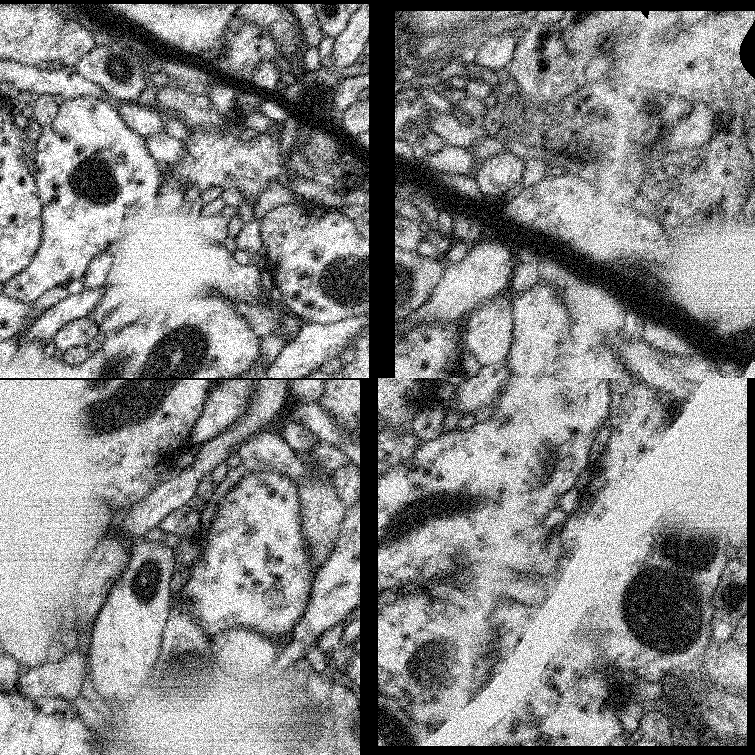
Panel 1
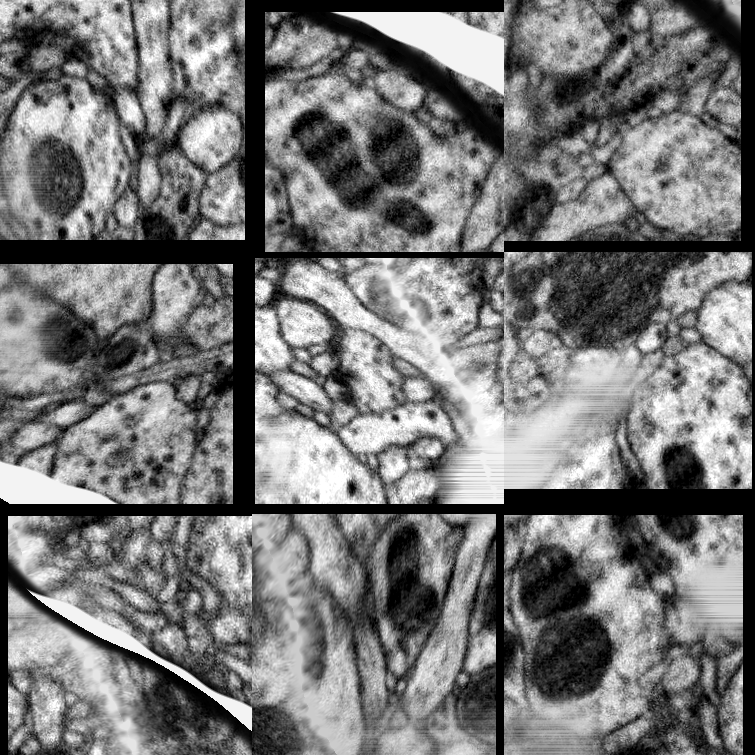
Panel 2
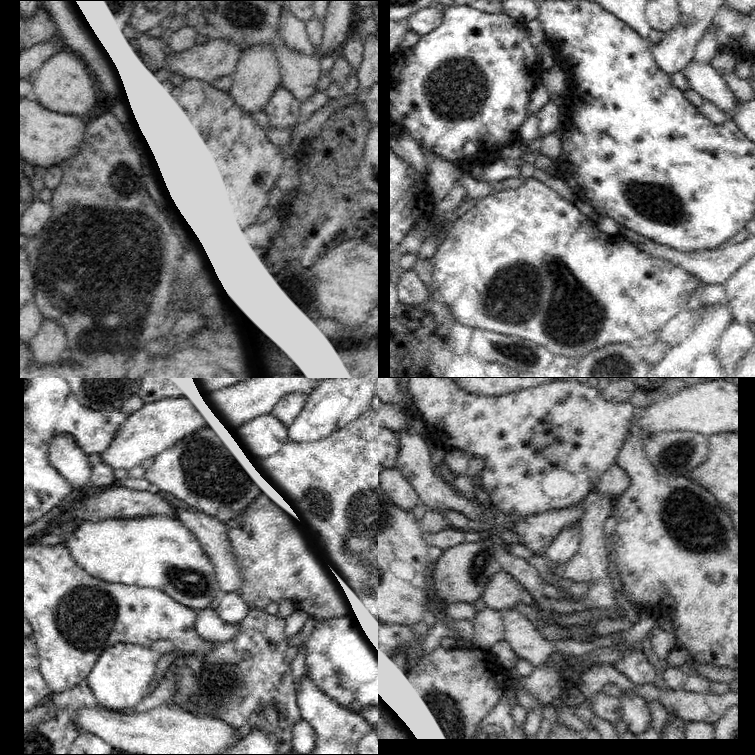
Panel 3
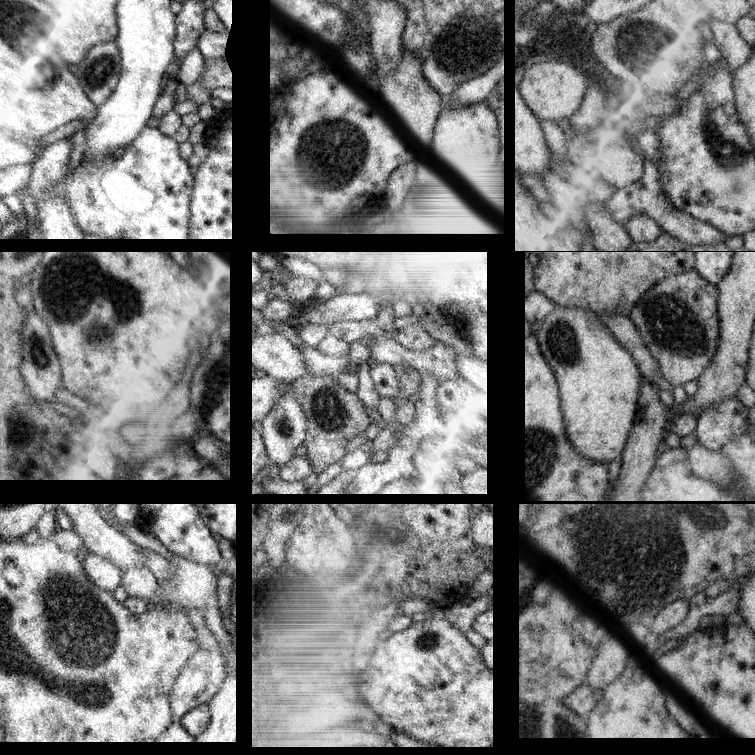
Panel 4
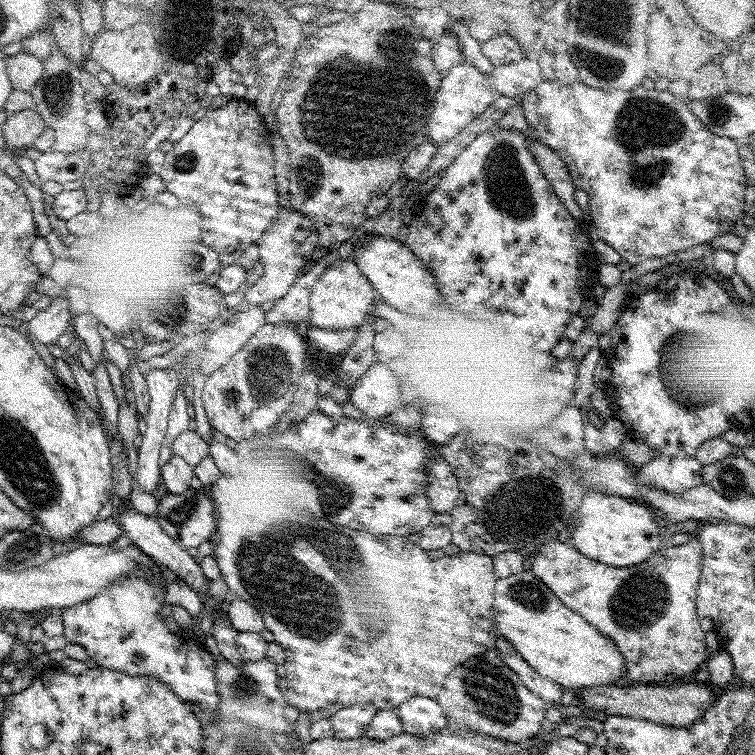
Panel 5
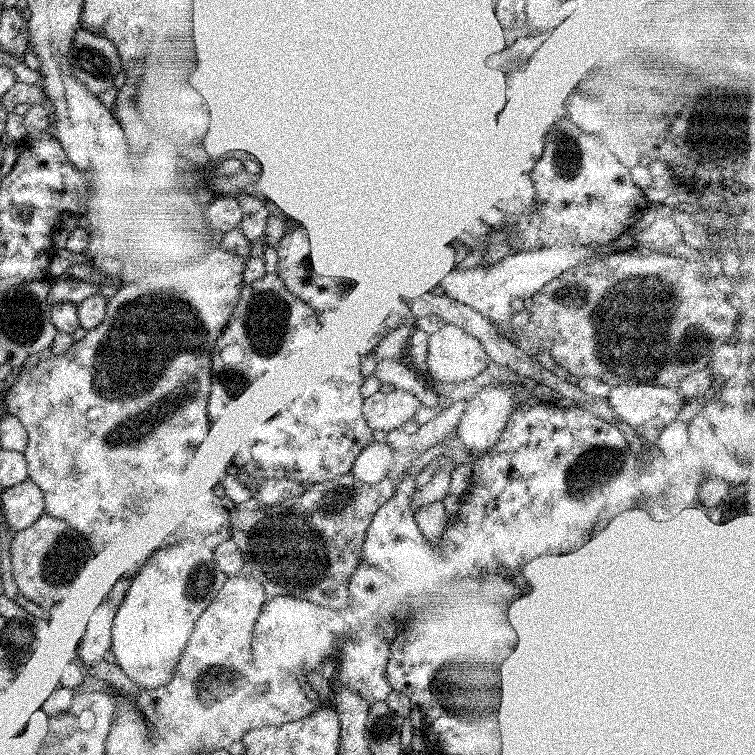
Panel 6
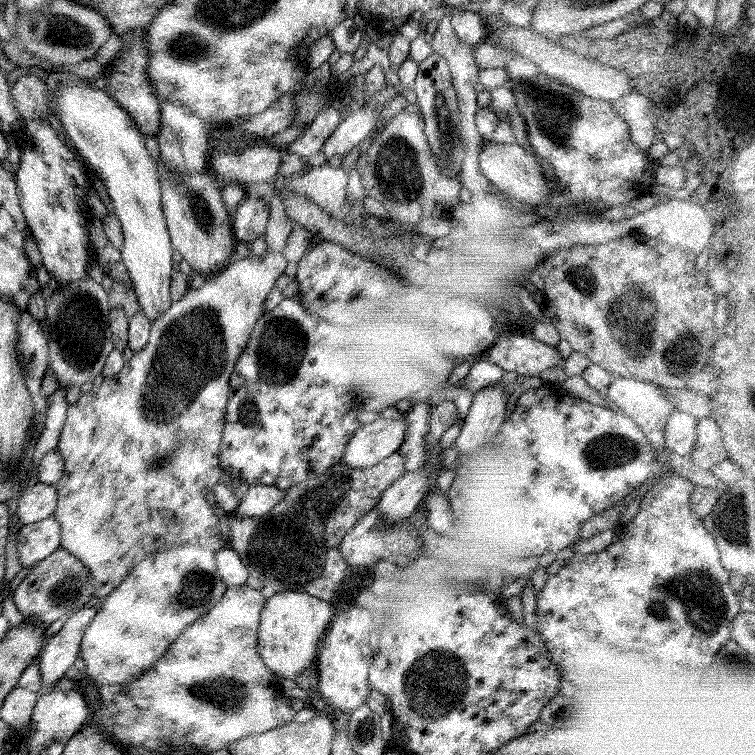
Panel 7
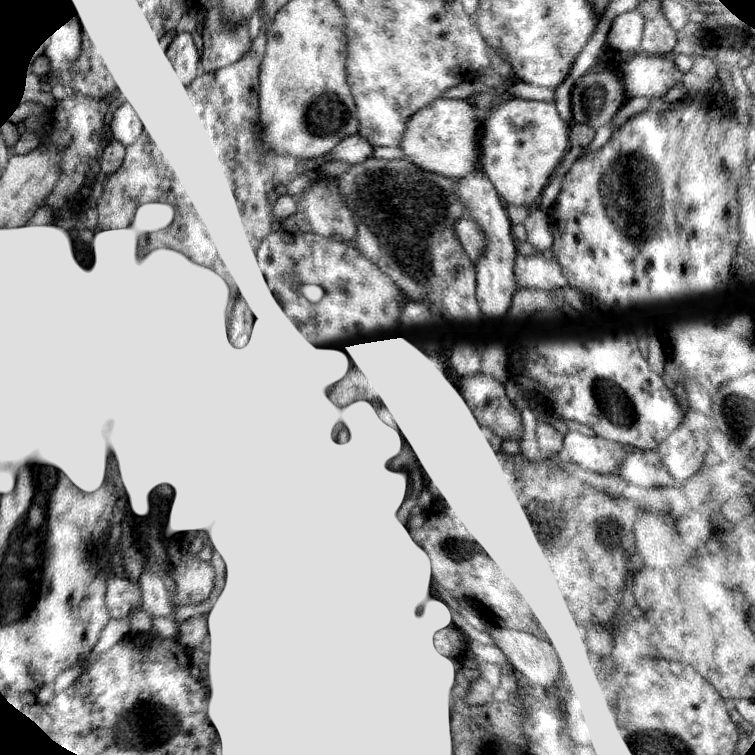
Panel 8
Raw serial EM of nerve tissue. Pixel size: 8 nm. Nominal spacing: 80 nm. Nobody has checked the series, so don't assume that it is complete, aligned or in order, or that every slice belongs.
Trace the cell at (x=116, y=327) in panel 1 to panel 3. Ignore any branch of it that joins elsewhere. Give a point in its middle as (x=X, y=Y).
(x=400, y=493)

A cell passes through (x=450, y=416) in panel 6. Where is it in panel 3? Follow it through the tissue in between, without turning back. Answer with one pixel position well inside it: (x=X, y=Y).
(x=662, y=12)

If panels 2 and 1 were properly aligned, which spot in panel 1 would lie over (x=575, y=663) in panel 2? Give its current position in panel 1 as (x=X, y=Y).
(x=658, y=616)

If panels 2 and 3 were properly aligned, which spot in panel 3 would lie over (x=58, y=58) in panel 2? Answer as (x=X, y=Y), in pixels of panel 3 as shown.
(x=549, y=78)

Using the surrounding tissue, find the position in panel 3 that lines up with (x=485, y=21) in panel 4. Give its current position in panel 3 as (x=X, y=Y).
(x=245, y=661)

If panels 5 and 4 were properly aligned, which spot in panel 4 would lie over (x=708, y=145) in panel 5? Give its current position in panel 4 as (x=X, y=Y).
(x=74, y=365)

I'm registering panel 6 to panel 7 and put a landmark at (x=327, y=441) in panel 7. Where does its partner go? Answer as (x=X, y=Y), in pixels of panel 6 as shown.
(x=337, y=447)

